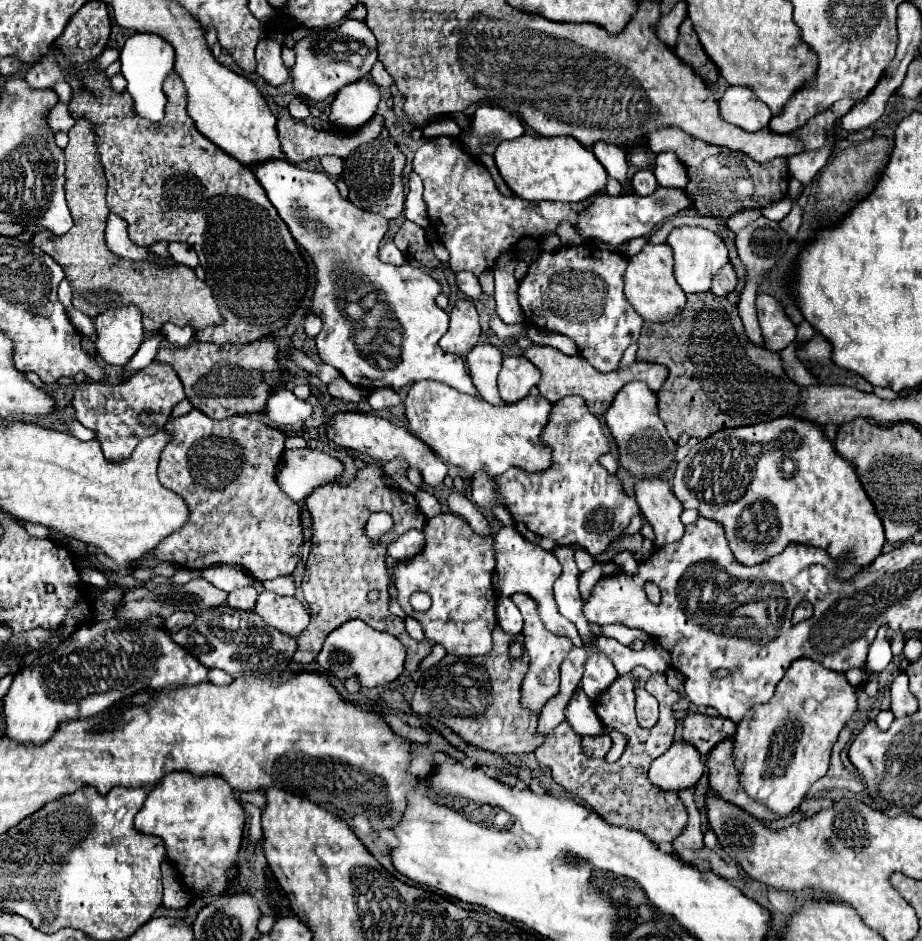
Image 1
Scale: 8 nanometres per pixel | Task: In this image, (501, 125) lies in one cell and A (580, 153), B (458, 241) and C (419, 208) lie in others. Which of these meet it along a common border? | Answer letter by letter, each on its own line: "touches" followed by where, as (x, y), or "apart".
A: touches (506, 140)
B: touches (466, 151)
C: apart

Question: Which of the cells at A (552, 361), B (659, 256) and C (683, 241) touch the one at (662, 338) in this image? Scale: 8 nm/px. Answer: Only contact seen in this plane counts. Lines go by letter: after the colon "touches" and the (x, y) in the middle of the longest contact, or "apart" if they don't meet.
A: touches (659, 364)
B: touches (673, 317)
C: touches (698, 292)

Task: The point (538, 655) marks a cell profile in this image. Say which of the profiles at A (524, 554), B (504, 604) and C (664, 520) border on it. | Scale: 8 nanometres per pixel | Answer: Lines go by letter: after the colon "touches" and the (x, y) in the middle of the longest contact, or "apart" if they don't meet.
A: touches (542, 618)
B: touches (519, 612)
C: apart

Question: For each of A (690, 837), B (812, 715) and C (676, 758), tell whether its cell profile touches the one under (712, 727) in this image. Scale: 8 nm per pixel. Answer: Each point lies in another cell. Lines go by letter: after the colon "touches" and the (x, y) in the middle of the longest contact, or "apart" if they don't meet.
A: apart
B: touches (735, 731)
C: touches (694, 746)

